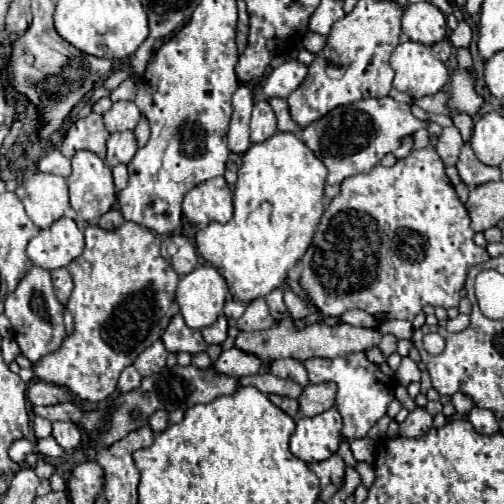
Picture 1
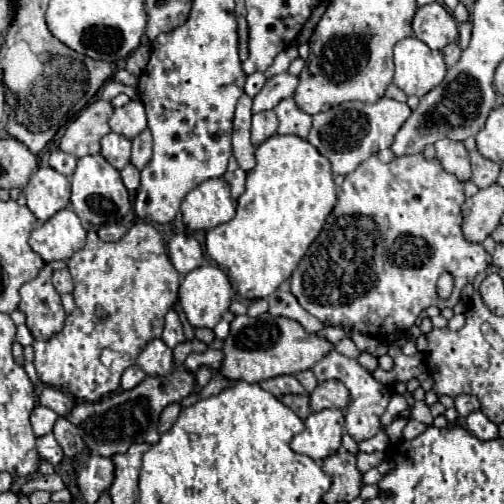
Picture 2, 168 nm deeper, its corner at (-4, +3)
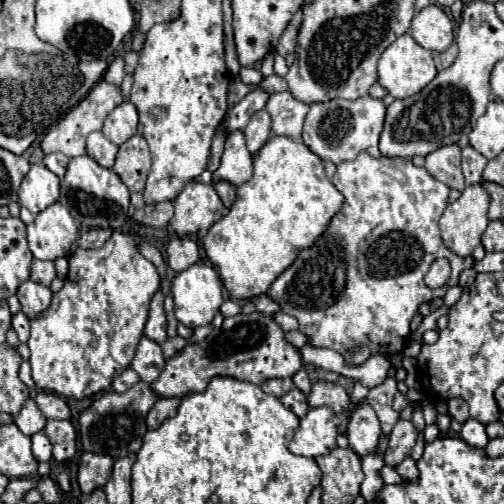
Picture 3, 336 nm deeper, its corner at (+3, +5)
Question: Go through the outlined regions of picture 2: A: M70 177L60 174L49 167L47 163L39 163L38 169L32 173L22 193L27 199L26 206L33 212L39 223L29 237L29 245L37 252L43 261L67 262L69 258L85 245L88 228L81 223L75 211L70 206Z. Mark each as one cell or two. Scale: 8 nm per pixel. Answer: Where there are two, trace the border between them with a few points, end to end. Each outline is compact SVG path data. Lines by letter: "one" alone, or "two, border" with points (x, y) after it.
A: two, border (69, 206), (59, 209), (39, 224)

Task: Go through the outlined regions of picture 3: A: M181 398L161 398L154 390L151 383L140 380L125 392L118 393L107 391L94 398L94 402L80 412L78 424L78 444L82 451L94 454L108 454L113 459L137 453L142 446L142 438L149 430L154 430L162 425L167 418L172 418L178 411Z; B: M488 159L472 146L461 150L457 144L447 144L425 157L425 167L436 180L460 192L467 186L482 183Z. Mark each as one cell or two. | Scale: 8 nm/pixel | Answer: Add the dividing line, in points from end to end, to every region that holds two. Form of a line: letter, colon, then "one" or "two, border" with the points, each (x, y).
A: two, border (160, 396), (145, 417), (145, 424), (149, 428)
B: two, border (461, 150), (460, 168), (465, 186)

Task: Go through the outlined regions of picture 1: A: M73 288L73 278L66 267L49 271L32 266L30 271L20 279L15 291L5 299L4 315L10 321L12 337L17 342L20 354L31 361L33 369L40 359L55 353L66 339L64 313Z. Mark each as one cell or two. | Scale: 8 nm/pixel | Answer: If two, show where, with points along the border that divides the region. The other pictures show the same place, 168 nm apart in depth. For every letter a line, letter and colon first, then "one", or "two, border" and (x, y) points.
A: two, border (50, 271), (49, 274), (54, 293), (65, 306)

